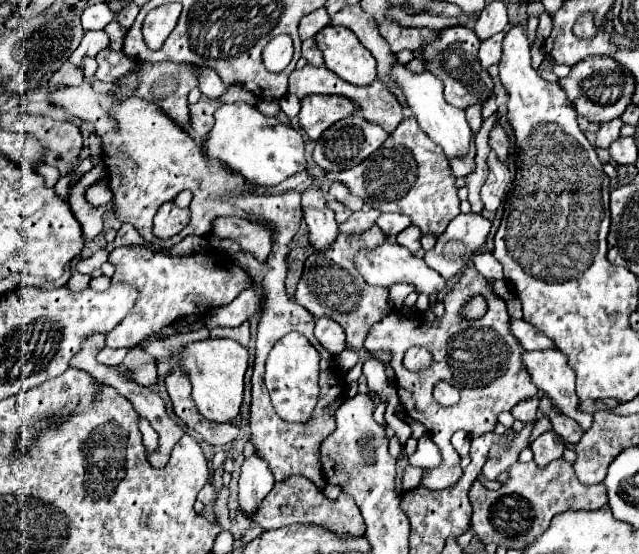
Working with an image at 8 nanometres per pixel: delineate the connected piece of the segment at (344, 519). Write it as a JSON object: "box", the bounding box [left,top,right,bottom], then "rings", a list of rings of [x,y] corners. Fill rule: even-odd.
{"box":[253,475,365,535],"rings":[[[301,475],[289,477],[281,483],[275,483],[273,491],[263,499],[261,507],[253,515],[253,523],[261,525],[263,529],[279,529],[283,523],[317,523],[333,533],[339,535],[363,535],[365,523],[361,517],[361,511],[353,499],[349,499],[345,493],[339,493],[335,501],[327,499],[317,485]]]}

